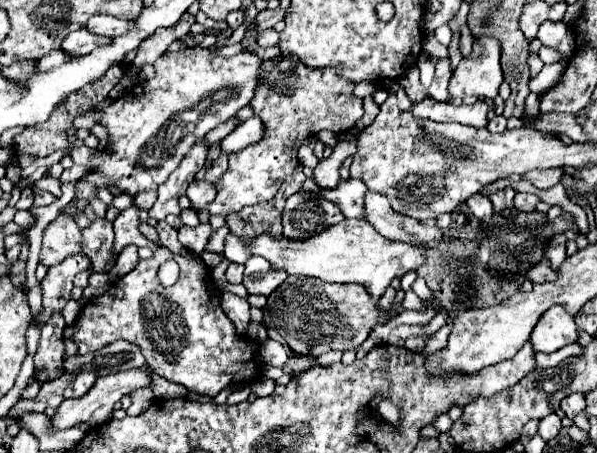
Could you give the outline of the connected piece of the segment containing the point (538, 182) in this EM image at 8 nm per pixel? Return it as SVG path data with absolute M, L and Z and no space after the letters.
M535 169L531 173L525 173L521 179L527 179L533 183L533 187L537 189L549 189L553 185L557 185L563 177L563 169L547 169L547 171L541 171L541 169Z

